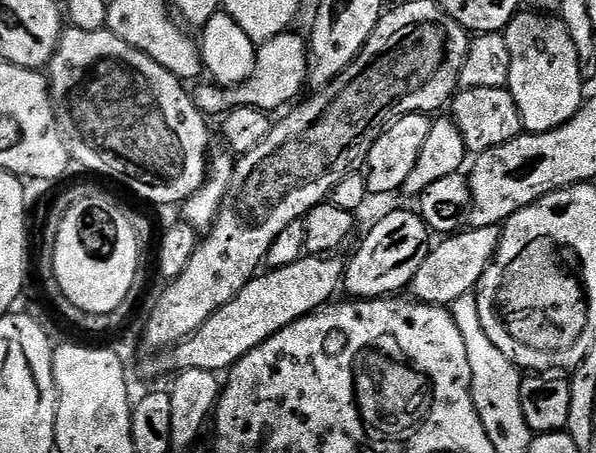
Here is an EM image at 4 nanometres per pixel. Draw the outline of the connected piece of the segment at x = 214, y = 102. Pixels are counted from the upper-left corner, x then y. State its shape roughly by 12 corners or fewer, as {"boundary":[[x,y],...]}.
{"boundary":[[278,35],[257,48],[255,71],[229,89],[195,90],[214,117],[231,107],[274,113],[308,83],[308,43]]}

